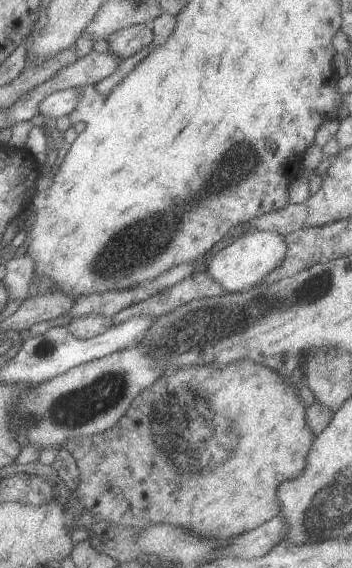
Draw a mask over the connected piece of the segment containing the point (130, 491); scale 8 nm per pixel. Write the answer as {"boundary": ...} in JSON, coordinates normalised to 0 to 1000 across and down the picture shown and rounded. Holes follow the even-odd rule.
{"boundary":[[[676,636],[665,643],[648,643],[642,650],[619,650],[619,643],[483,646],[477,660],[463,660],[432,681],[415,683],[386,699],[358,731],[318,755],[219,776],[199,773],[182,787],[210,799],[230,826],[233,850],[219,864],[264,917],[318,917],[318,924],[364,924],[392,931],[483,921],[540,931],[574,945],[651,949],[705,938],[804,901],[793,875],[795,854],[864,833],[875,796],[895,773],[892,762],[869,748],[864,724],[869,718],[844,701],[835,685],[818,681],[784,653],[722,636]],[[602,720],[670,741],[670,755],[653,755],[653,762],[682,776],[665,794],[653,794],[659,769],[648,769],[648,762],[619,762],[619,755],[602,755]],[[716,773],[722,794],[705,798],[705,780]],[[460,787],[472,790],[483,808],[460,794]],[[494,815],[523,826],[563,829],[631,815],[642,819],[631,822],[631,836],[614,833],[625,826],[608,826],[608,847],[551,847],[517,840],[517,829]]]}

